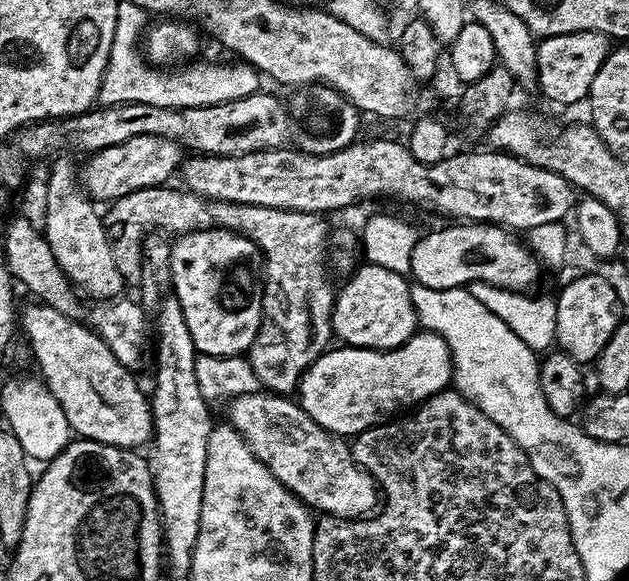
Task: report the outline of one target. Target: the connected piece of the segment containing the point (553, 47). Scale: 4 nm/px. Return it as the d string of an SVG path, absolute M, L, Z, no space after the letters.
M578 31L564 35L548 35L536 46L538 90L543 90L547 99L555 103L579 103L588 98L593 85L593 77L597 77L597 69L613 50L613 43L600 31Z

